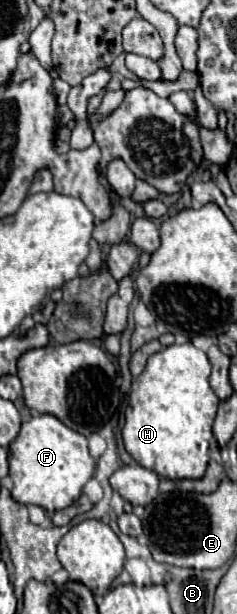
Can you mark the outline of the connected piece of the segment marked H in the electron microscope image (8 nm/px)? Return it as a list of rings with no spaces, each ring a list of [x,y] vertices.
[[[191,343],[169,345],[159,353],[151,355],[145,371],[133,379],[129,405],[125,411],[125,427],[123,427],[123,443],[127,453],[145,469],[155,471],[161,479],[199,479],[203,477],[209,461],[211,449],[215,447],[213,437],[213,419],[217,413],[219,399],[209,385],[211,365],[207,355],[193,347]]]

